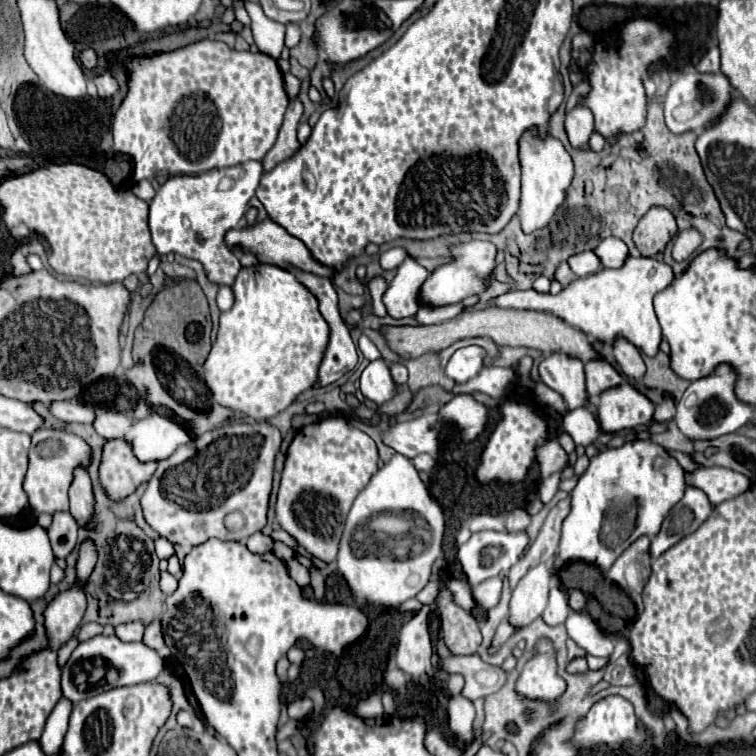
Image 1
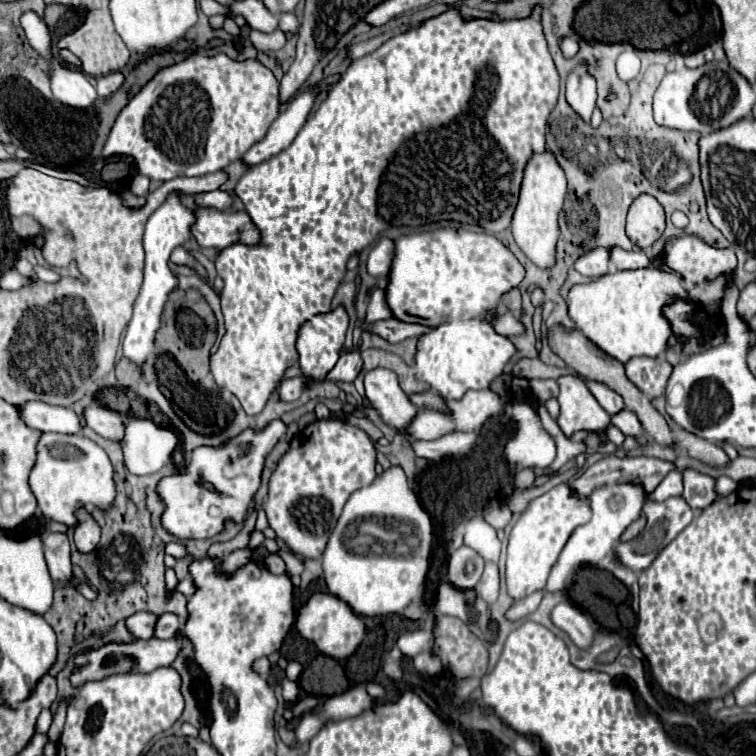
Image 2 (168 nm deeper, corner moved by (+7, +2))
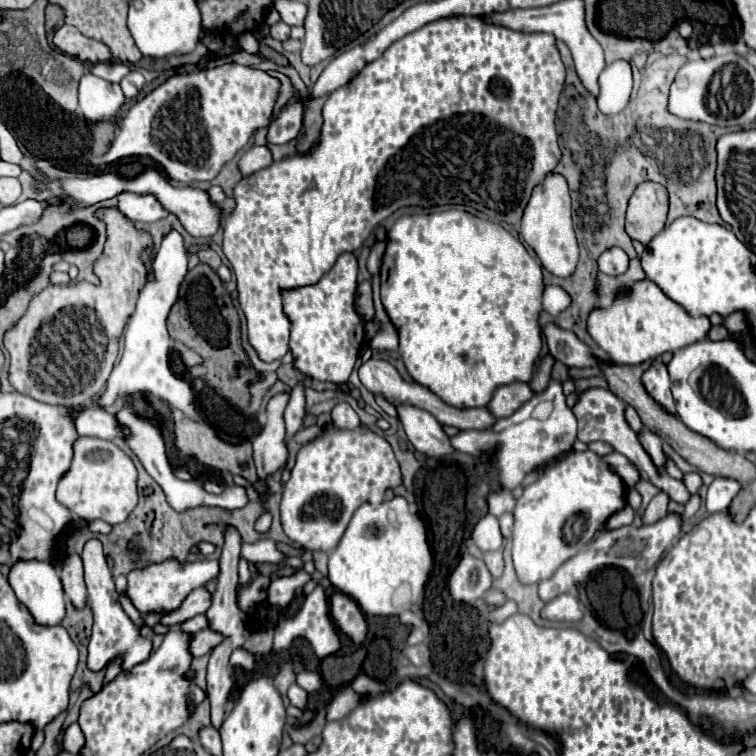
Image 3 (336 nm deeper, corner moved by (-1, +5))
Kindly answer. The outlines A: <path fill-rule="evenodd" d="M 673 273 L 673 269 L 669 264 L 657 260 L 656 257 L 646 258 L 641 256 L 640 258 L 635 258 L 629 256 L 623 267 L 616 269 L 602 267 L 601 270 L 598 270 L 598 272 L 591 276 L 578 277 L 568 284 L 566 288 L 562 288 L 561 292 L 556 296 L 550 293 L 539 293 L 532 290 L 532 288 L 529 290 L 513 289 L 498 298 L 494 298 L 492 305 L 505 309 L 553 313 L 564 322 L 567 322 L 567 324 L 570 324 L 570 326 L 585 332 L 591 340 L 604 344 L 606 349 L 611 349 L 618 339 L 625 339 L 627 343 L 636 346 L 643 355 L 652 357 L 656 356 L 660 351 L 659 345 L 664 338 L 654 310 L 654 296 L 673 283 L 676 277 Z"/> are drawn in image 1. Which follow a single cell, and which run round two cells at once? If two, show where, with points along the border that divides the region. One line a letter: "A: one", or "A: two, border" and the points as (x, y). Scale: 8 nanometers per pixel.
A: one

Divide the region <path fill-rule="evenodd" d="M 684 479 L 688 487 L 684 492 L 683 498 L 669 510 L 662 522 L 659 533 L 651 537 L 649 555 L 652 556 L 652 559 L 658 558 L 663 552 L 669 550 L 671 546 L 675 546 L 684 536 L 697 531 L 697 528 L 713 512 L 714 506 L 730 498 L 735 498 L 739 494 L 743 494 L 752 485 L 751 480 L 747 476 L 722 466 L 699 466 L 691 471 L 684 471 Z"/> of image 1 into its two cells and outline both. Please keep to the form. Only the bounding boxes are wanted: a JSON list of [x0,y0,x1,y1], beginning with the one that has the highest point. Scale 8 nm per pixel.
[[684,466,752,507],[649,487,713,559]]

